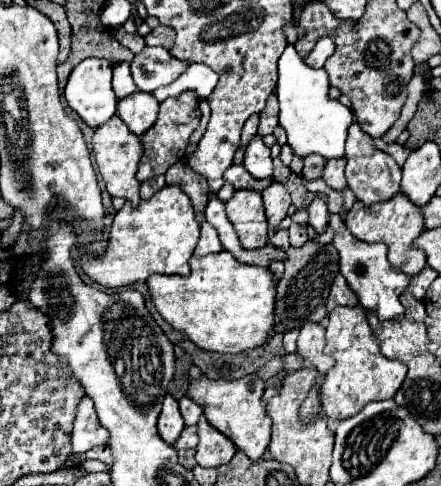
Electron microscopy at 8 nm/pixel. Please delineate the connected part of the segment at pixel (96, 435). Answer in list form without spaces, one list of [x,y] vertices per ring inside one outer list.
[[[83,397],[81,403],[77,405],[77,415],[75,415],[73,433],[71,433],[73,455],[83,455],[91,447],[107,445],[107,439],[109,439],[109,433],[99,425],[93,401],[89,397]]]

